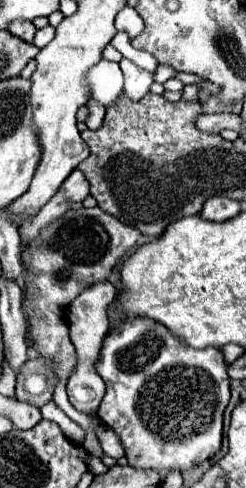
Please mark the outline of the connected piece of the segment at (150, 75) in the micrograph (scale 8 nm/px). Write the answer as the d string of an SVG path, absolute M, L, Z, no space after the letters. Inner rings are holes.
M128 58L120 60L120 68L124 72L124 80L126 80L124 92L128 94L128 98L132 98L132 100L144 98L150 92L150 86L154 84L154 72L142 70Z

